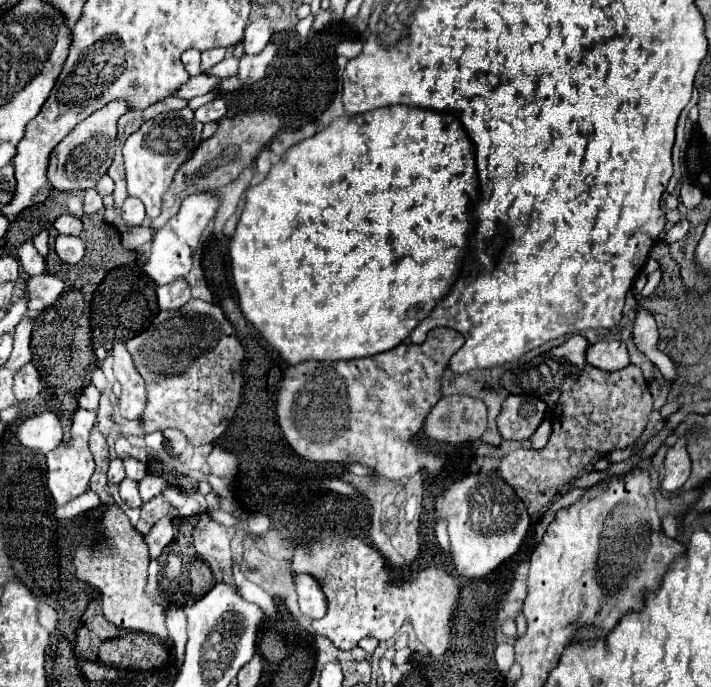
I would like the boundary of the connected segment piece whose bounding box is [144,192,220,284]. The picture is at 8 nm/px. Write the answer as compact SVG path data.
M214 192L206 194L192 194L182 200L182 206L174 218L170 218L156 234L152 240L152 250L150 258L144 266L144 272L156 282L156 284L170 284L178 278L186 278L186 274L192 270L192 252L198 248L200 236L206 230L208 222L214 220L216 210L220 208L220 196Z

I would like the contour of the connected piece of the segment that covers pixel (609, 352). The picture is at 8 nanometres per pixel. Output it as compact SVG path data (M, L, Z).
M602 340L588 348L586 352L588 364L602 368L606 372L614 372L616 368L624 368L630 364L630 356L626 350L626 342L622 340Z

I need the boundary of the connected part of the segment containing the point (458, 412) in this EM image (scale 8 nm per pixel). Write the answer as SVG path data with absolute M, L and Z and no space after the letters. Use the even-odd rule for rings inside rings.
M444 396L424 420L424 438L430 442L474 442L486 432L488 408L474 396Z

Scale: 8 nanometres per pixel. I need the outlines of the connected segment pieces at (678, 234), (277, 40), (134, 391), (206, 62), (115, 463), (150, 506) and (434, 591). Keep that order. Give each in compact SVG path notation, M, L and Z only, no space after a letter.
M680 220L678 224L674 224L668 232L666 232L666 236L664 236L664 242L666 244L670 244L672 240L682 240L684 236L686 236L686 232L689 232L691 224L688 220Z
M277 34L259 54L242 56L238 78L244 84L252 84L252 82L260 80L266 74L266 68L268 68L271 61L277 56L281 43L281 36Z
M115 344L112 348L113 371L116 380L122 384L122 394L118 398L118 408L124 418L138 420L146 406L144 380L132 364L132 358L124 344Z
M224 48L206 50L206 52L202 54L202 72L208 72L208 68L216 66L224 56L226 56L226 50L224 50Z
M120 458L110 460L110 468L108 468L108 480L110 480L110 482L114 482L114 484L118 484L122 478L124 478L124 464L122 464L122 460L120 460Z
M154 496L150 502L142 504L142 510L140 510L140 520L136 524L136 528L142 532L142 534L148 534L148 530L168 514L168 502L164 496Z
M330 536L302 542L296 548L292 570L302 570L320 582L330 606L324 618L314 620L314 632L332 640L334 646L352 650L366 636L388 640L404 624L400 618L412 618L411 624L420 642L428 644L432 658L438 658L448 650L450 618L460 594L458 582L452 574L440 568L426 568L414 574L410 580L398 582L382 554L366 544L360 536Z

